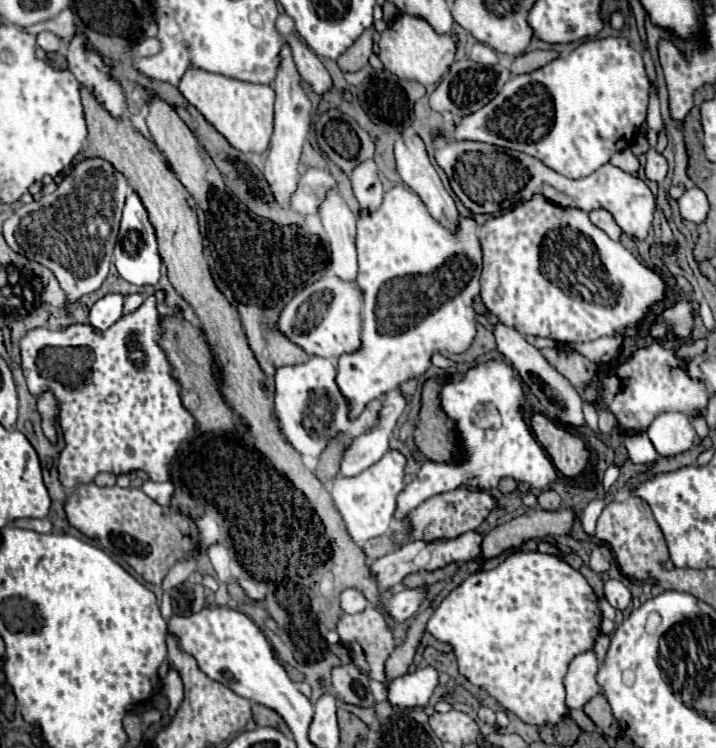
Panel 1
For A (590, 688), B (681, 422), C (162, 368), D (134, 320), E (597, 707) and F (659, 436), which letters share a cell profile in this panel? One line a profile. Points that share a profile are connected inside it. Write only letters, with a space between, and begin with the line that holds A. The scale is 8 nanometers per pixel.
A
B F
C D
E

